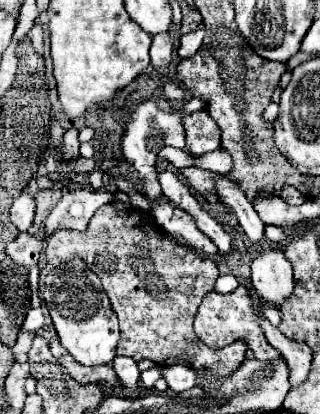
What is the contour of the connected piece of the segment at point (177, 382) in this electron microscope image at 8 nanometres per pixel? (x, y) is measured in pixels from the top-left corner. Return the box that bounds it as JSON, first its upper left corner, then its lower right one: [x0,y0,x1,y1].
[164,365,196,393]

